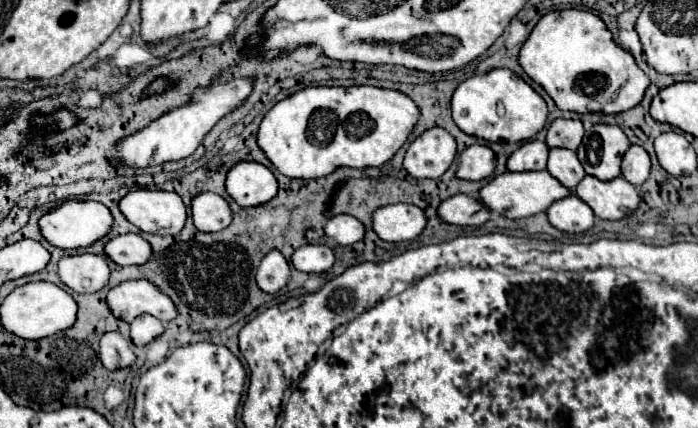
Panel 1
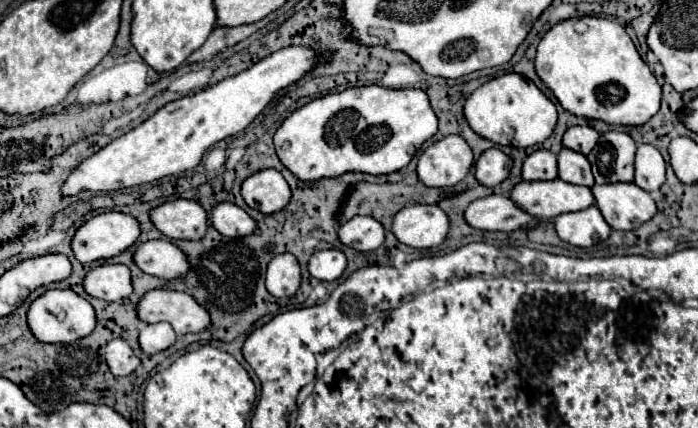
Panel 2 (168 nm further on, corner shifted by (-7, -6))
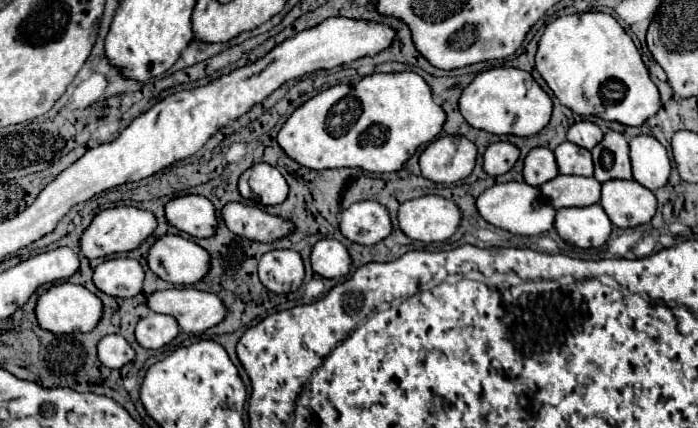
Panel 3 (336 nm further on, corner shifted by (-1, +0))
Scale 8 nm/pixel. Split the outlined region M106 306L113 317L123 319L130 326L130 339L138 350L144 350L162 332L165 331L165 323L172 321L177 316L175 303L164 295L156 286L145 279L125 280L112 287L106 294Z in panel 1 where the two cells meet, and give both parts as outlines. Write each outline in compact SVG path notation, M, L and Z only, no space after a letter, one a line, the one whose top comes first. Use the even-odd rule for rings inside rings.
M145 279L125 280L106 294L106 306L113 317L132 323L136 317L150 314L170 322L177 316L175 303L156 286Z
M150 314L136 317L132 323L129 323L129 326L130 339L138 350L146 349L152 341L165 331L165 323Z

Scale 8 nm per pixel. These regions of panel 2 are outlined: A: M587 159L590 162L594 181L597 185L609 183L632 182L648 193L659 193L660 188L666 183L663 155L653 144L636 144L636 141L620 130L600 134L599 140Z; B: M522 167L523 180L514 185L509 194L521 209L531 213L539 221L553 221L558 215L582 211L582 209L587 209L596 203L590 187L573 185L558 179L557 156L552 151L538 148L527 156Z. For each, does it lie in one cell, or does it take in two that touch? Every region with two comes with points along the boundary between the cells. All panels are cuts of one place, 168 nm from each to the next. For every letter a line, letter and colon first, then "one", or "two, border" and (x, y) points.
A: two, border (637, 145), (633, 159), (632, 182)
B: two, border (557, 178), (549, 180), (523, 180)

